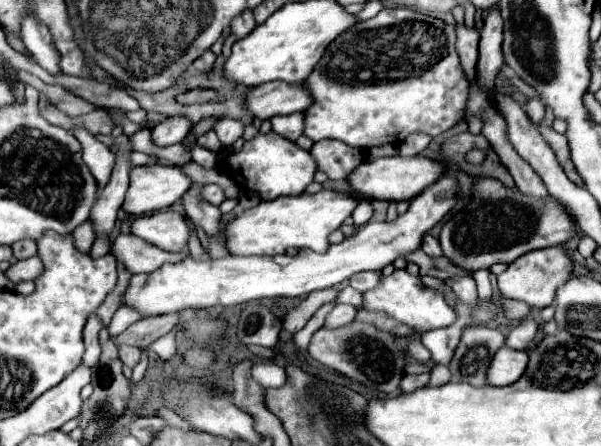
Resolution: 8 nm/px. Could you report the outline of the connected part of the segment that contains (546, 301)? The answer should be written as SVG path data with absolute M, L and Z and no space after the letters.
M562 245L550 247L550 249L536 249L526 253L524 257L518 257L514 263L508 265L508 269L498 275L498 289L506 299L518 299L528 303L530 307L546 307L554 301L556 289L566 283L566 279L572 279L574 265L568 253L564 251Z

